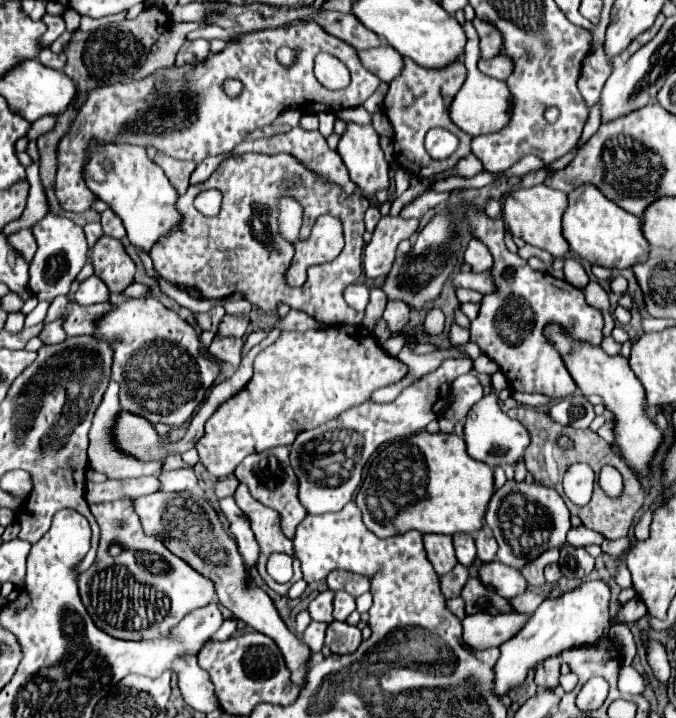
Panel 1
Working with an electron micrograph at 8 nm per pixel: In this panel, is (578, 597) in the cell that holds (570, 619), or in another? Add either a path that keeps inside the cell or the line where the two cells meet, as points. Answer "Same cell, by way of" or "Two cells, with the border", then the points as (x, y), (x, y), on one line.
Same cell, by way of (581, 614)

